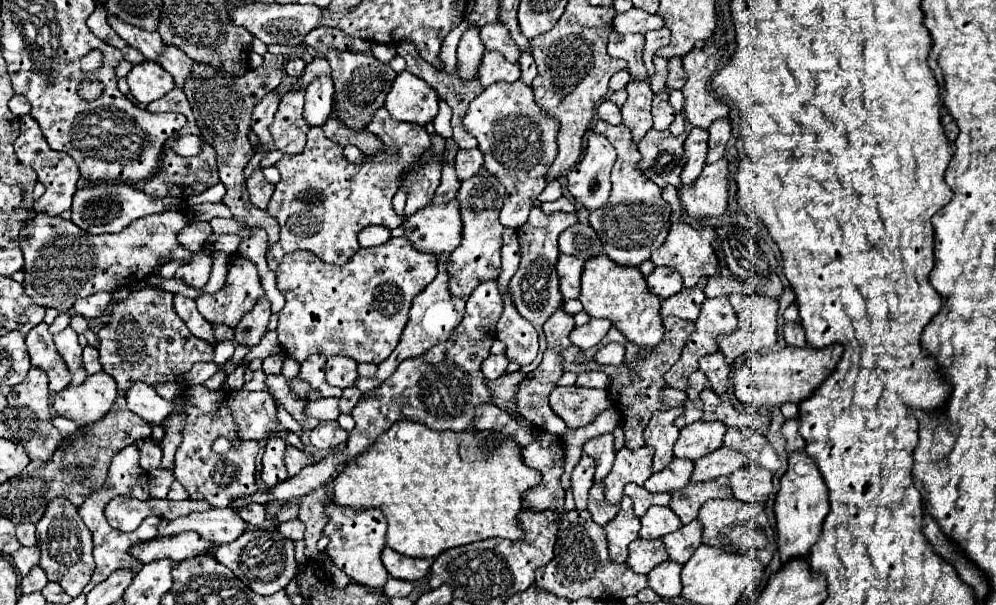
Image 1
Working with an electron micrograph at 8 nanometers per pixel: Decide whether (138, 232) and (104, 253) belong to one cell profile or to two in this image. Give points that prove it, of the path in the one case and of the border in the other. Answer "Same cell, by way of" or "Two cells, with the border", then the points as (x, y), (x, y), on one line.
Same cell, by way of (106, 253)

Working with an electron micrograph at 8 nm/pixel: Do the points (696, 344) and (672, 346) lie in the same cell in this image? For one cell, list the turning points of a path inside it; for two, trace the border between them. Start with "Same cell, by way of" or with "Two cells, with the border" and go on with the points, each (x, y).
Two cells, with the border (687, 392), (674, 390), (665, 383), (664, 376), (681, 358), (683, 347), (686, 345), (689, 335), (694, 331), (694, 322)

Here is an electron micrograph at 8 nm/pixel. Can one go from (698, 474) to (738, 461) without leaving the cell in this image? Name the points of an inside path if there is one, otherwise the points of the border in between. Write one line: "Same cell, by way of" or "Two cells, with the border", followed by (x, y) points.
Same cell, by way of (721, 467)

